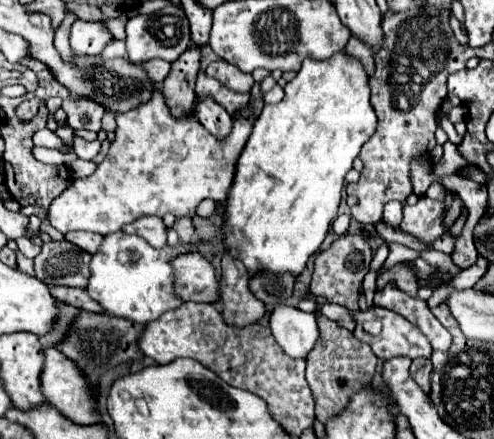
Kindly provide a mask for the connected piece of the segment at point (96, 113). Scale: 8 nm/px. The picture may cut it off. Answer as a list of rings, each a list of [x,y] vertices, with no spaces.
[[[72,99],[62,103],[62,109],[68,115],[68,125],[72,129],[88,129],[98,133],[102,129],[102,117],[106,111],[98,107],[98,103],[90,103],[90,99],[80,99],[74,103]]]

